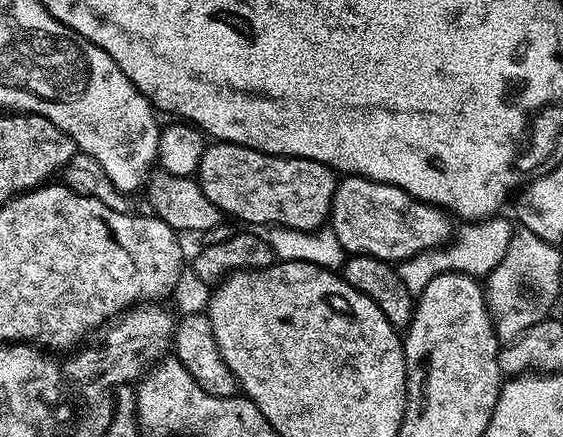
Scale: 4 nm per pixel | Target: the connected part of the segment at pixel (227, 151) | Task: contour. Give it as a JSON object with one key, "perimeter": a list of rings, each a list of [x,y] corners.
{"perimeter":[[[216,142],[205,149],[200,161],[198,181],[202,192],[210,196],[221,212],[241,218],[244,224],[256,228],[285,226],[291,230],[319,230],[329,221],[332,213],[332,197],[338,178],[321,162],[309,158],[285,158],[279,154],[263,154],[261,150],[235,146],[232,142]]]}

